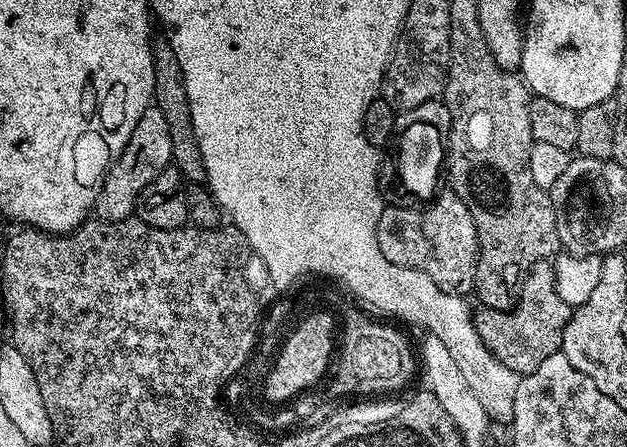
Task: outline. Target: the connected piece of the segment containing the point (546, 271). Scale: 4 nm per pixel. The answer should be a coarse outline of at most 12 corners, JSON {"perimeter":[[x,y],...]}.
{"perimeter":[[552,261],[529,269],[511,310],[478,309],[483,344],[524,376],[558,353],[571,307]]}

